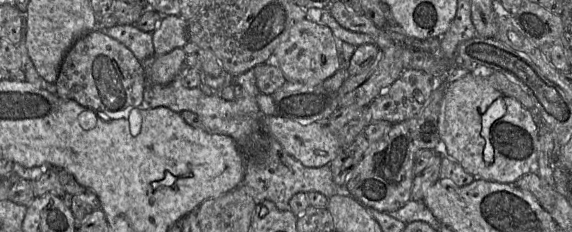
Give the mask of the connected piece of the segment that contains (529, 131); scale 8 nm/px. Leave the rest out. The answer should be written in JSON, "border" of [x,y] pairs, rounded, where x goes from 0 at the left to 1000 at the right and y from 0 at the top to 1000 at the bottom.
{"border":[[[818,315],[780,371],[766,513],[769,599],[780,634],[780,672],[795,685],[830,767],[899,793],[913,759],[934,741],[941,694],[942,547],[944,530],[927,474],[843,332]]]}

